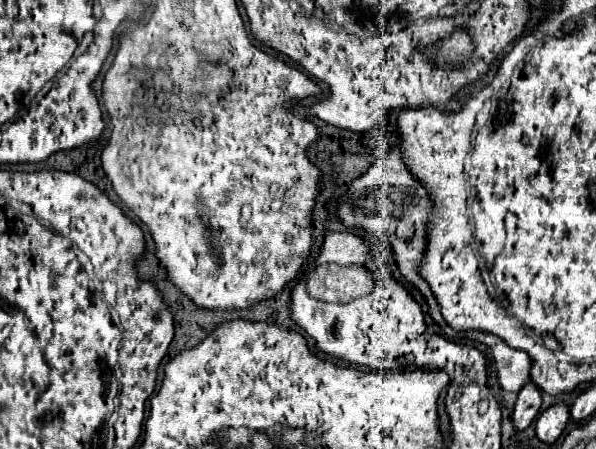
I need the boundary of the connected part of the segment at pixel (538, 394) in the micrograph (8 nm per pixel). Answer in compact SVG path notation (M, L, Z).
M530 381L528 385L524 385L524 389L518 393L518 401L514 405L514 427L516 429L526 429L534 417L538 415L542 405L542 391Z

